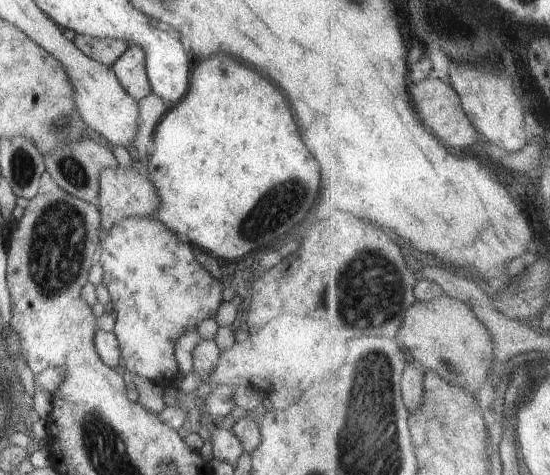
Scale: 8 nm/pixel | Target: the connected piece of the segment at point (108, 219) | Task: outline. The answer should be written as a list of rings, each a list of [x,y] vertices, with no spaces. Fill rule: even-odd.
[[[135,167],[101,168],[98,177],[98,196],[95,201],[100,213],[101,233],[107,233],[115,220],[129,216],[154,216],[160,197],[150,181],[141,176]]]

